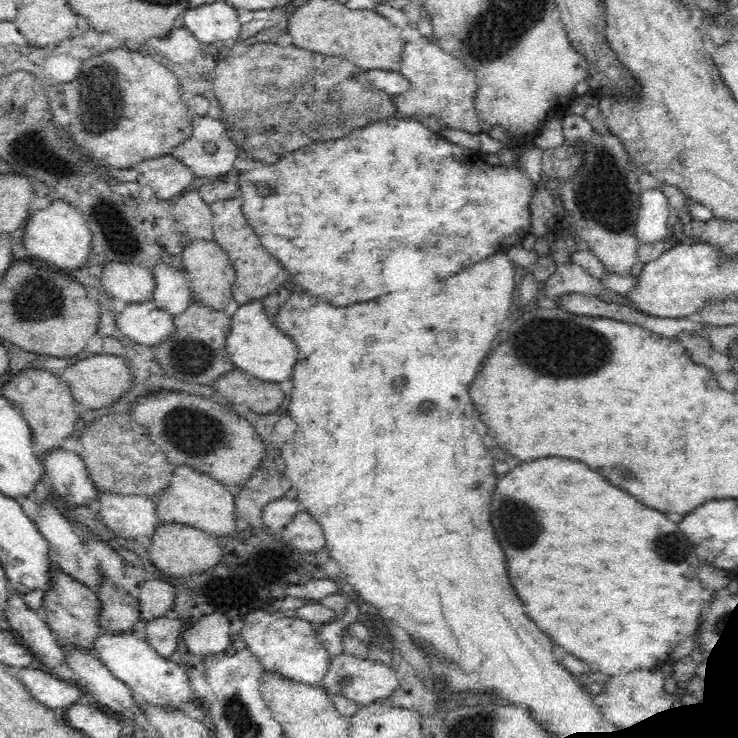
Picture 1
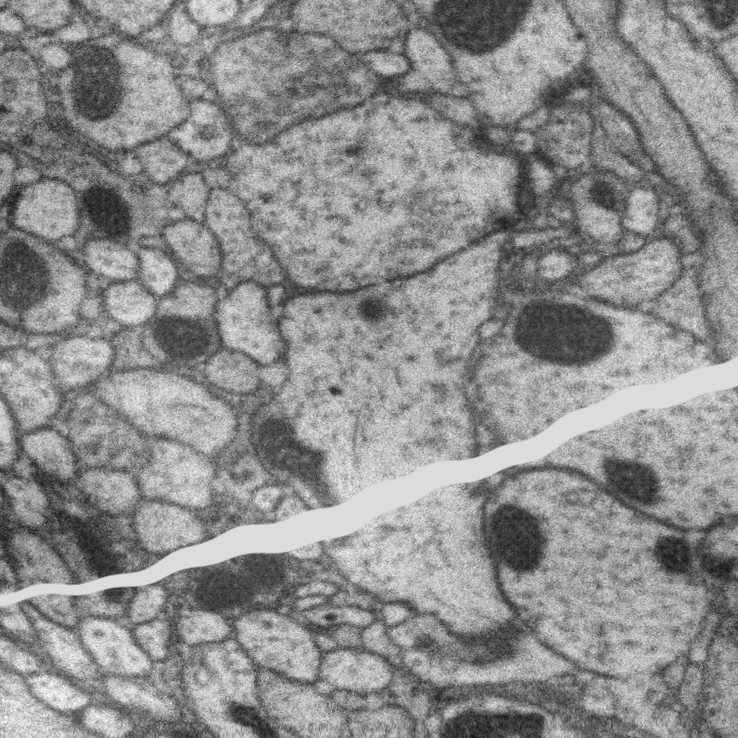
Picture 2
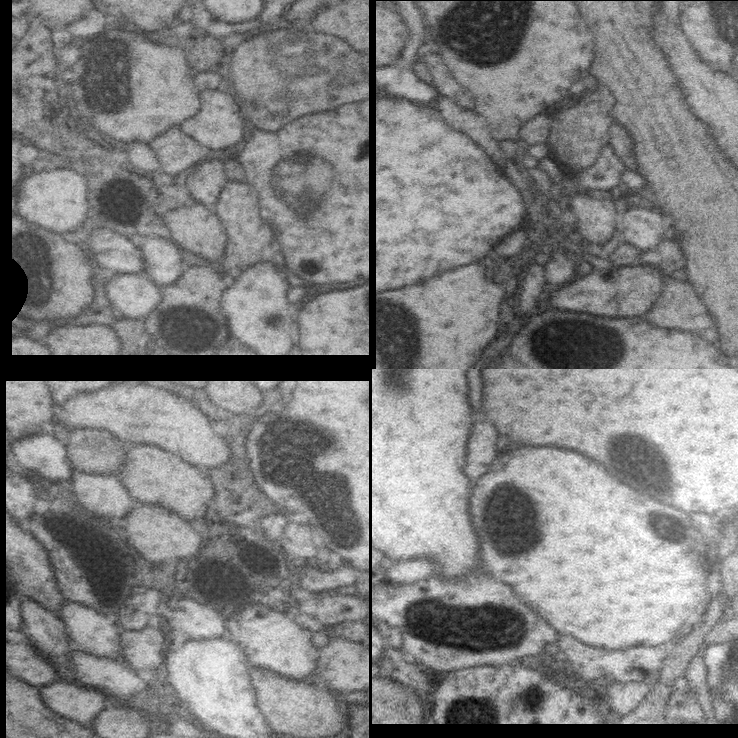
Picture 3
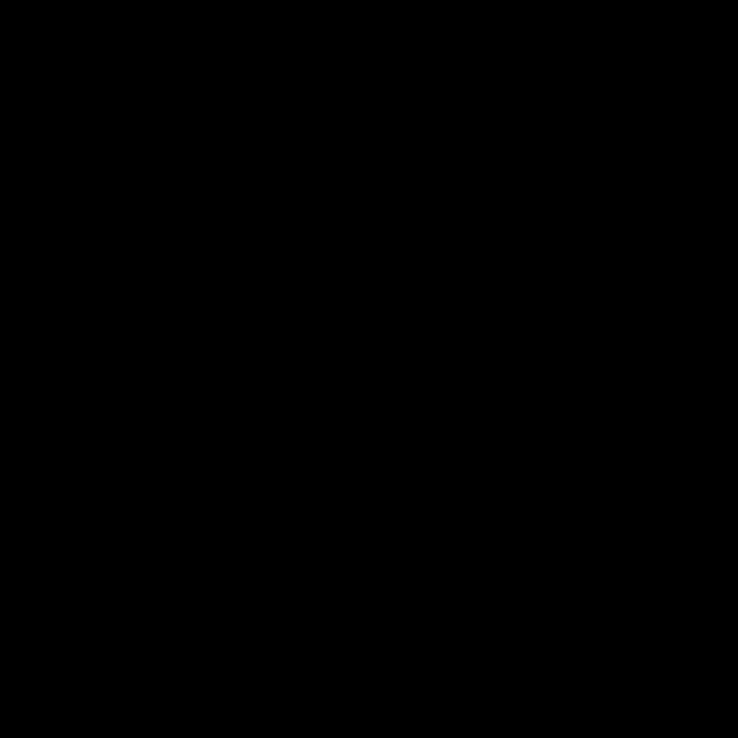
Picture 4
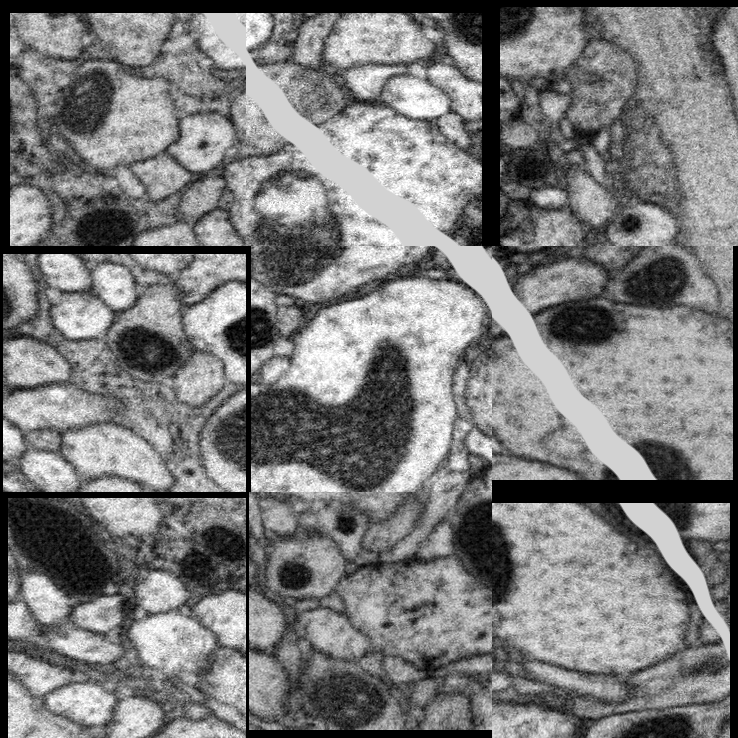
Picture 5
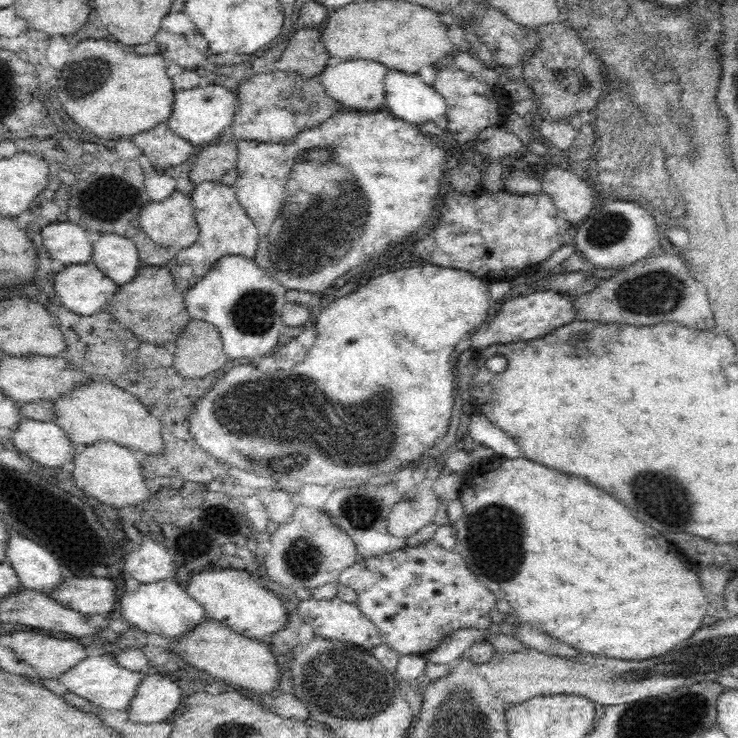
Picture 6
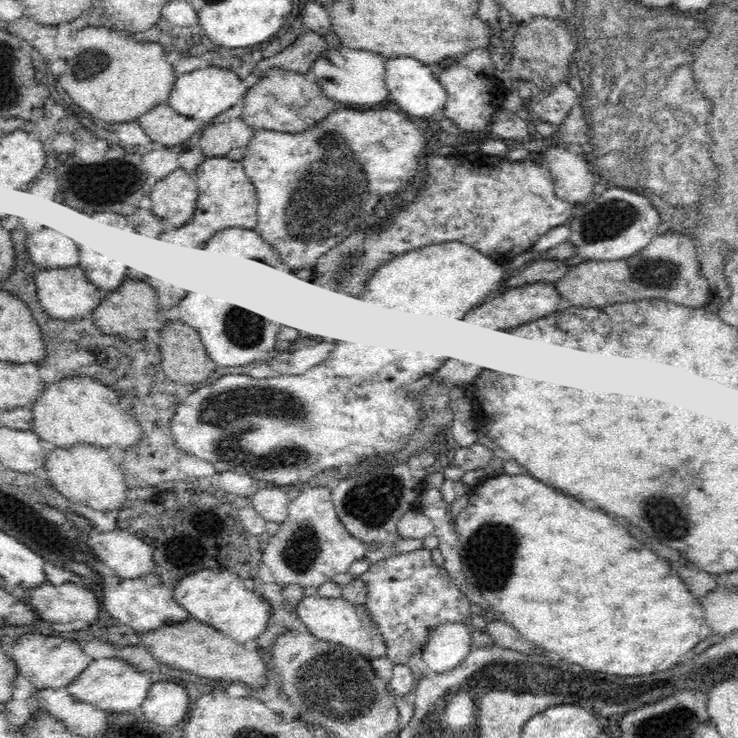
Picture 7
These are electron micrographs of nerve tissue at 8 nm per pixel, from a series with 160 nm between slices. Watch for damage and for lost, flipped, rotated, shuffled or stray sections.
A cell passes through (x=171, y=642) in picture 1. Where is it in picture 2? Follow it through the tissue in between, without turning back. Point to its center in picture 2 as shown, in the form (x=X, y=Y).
(x=153, y=635)

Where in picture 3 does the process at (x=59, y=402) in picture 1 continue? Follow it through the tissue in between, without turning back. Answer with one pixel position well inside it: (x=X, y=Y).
(x=21, y=396)

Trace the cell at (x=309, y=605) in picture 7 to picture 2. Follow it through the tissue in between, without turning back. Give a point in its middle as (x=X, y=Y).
(x=356, y=670)

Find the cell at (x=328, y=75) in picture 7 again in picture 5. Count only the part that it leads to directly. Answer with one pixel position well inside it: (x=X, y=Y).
(x=364, y=81)

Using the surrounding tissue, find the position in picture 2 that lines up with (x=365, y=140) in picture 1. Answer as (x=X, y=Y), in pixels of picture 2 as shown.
(x=361, y=125)

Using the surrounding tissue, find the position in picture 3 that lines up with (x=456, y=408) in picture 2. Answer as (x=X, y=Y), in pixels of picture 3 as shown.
(x=463, y=405)

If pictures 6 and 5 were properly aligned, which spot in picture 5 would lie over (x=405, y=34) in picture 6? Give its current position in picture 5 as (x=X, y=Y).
(x=407, y=37)

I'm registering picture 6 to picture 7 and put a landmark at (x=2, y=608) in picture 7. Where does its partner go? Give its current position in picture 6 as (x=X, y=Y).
(x=5, y=596)

